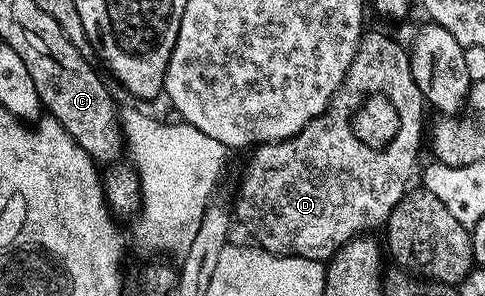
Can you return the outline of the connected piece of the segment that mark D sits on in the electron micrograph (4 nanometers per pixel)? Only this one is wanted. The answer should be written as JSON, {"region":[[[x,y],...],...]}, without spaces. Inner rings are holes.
{"region":[[[364,33],[363,39],[359,42],[357,48],[357,56],[353,56],[353,64],[349,64],[349,72],[345,76],[343,86],[336,92],[331,101],[331,105],[327,107],[326,112],[321,116],[317,116],[309,124],[305,124],[305,128],[301,128],[301,132],[297,132],[291,138],[287,138],[284,142],[268,142],[266,146],[260,146],[254,151],[255,154],[251,158],[251,163],[247,166],[247,171],[243,174],[243,183],[239,186],[239,195],[235,198],[235,206],[233,205],[233,214],[239,222],[252,234],[254,245],[260,250],[268,250],[270,254],[280,254],[281,256],[297,256],[305,260],[317,260],[326,263],[336,254],[346,242],[351,239],[360,237],[364,232],[371,232],[374,226],[382,227],[386,223],[387,218],[393,212],[393,208],[408,193],[409,187],[412,185],[411,177],[416,177],[415,165],[419,162],[419,145],[425,142],[425,128],[423,132],[423,110],[425,111],[425,103],[423,101],[423,93],[421,88],[417,88],[417,84],[413,80],[413,72],[411,71],[411,55],[399,42],[394,42],[387,34],[371,34]],[[372,94],[383,94],[384,97],[391,101],[393,112],[397,112],[397,120],[399,127],[395,129],[395,135],[387,141],[386,146],[376,148],[365,144],[355,135],[355,130],[351,126],[351,119],[356,110],[363,104],[364,98]]]}

